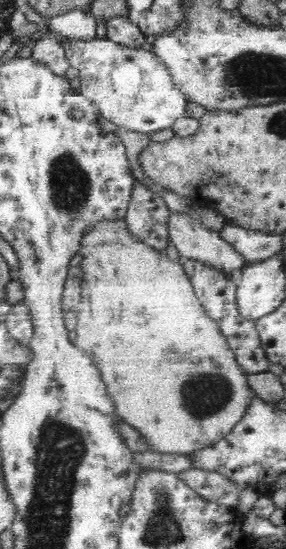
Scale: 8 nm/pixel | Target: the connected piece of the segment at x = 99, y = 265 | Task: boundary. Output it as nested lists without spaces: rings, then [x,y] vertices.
[[[125,219],[102,221],[93,226],[82,237],[79,253],[83,257],[80,265],[84,271],[84,278],[80,305],[77,308],[79,311],[75,328],[77,337],[73,344],[91,358],[94,366],[100,372],[101,380],[106,384],[108,396],[114,402],[115,414],[118,414],[126,424],[137,430],[140,437],[147,443],[150,452],[190,455],[195,451],[216,445],[216,442],[230,434],[236,423],[244,417],[255,393],[250,389],[247,374],[242,371],[242,367],[236,361],[236,355],[230,350],[226,337],[220,332],[220,327],[204,311],[201,300],[196,296],[193,284],[188,274],[185,273],[182,262],[172,261],[172,258],[167,257],[166,252],[159,252],[157,249],[145,245],[126,229]]]

